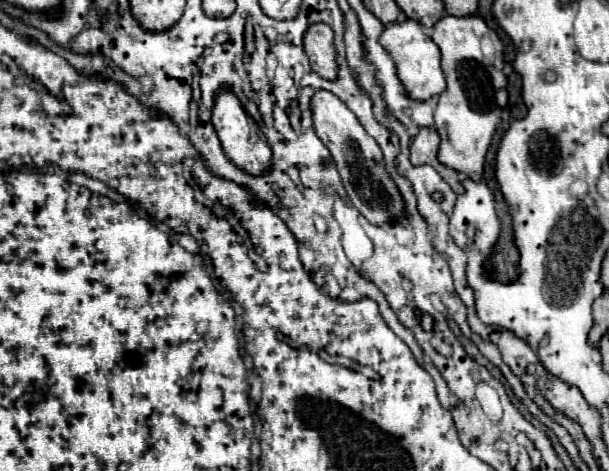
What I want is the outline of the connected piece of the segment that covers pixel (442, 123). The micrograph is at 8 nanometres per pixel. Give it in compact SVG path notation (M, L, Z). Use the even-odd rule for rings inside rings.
M443 16L433 26L433 40L441 48L441 66L447 88L439 94L435 108L435 128L441 136L439 162L465 172L471 180L481 182L485 154L493 132L507 104L507 78L503 74L503 42L481 16ZM489 40L489 48L485 48Z

